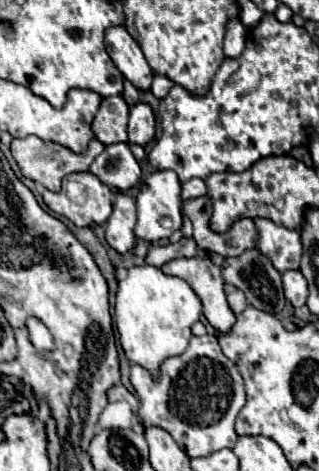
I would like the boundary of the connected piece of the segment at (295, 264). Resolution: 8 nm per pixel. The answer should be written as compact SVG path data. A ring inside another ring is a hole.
M253 218L257 226L257 248L273 262L279 272L299 268L303 254L301 236L293 228L285 228L269 218Z

